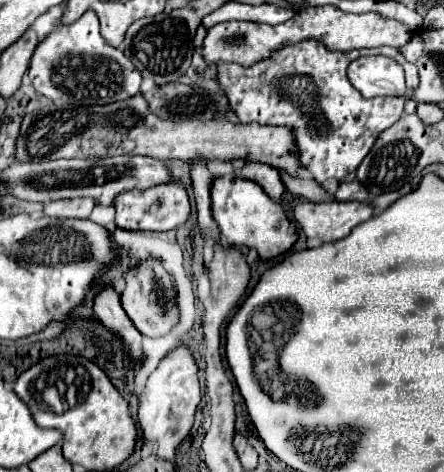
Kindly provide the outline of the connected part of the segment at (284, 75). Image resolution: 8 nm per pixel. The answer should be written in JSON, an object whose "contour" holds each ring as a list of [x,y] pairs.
{"contour":[[[301,41],[299,45],[289,45],[279,53],[273,53],[267,61],[261,61],[253,67],[227,65],[219,63],[219,83],[231,101],[231,109],[237,113],[241,123],[257,121],[259,125],[291,125],[295,129],[295,141],[299,145],[303,169],[307,169],[319,183],[325,179],[343,177],[357,169],[357,165],[367,157],[379,133],[399,121],[403,115],[405,99],[403,97],[373,97],[365,99],[349,81],[347,67],[353,59],[359,59],[363,53],[371,53],[379,49],[363,49],[351,53],[331,53],[323,49],[323,43],[317,41]]]}

